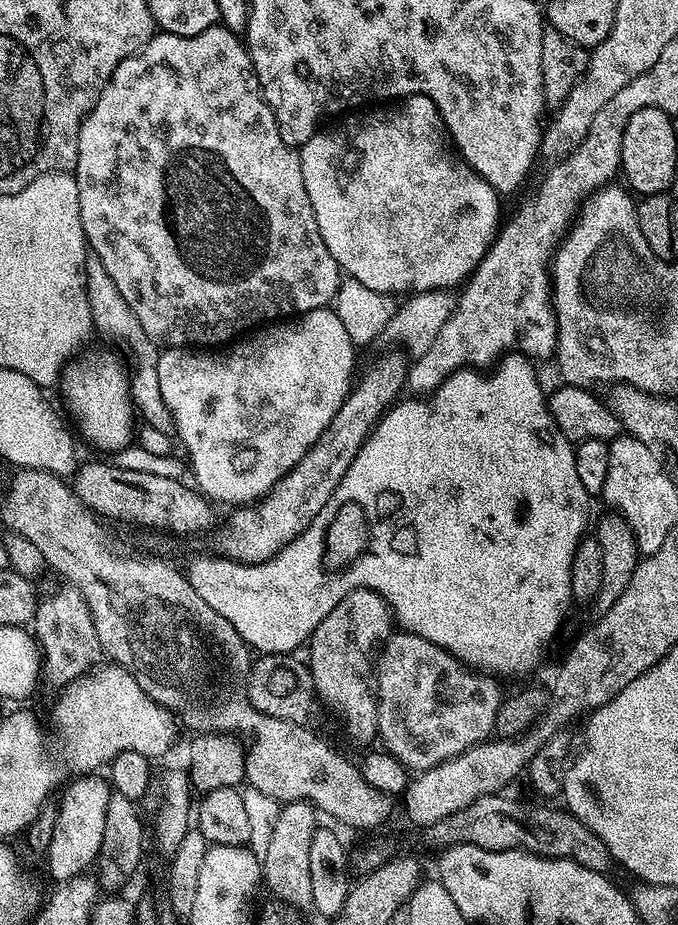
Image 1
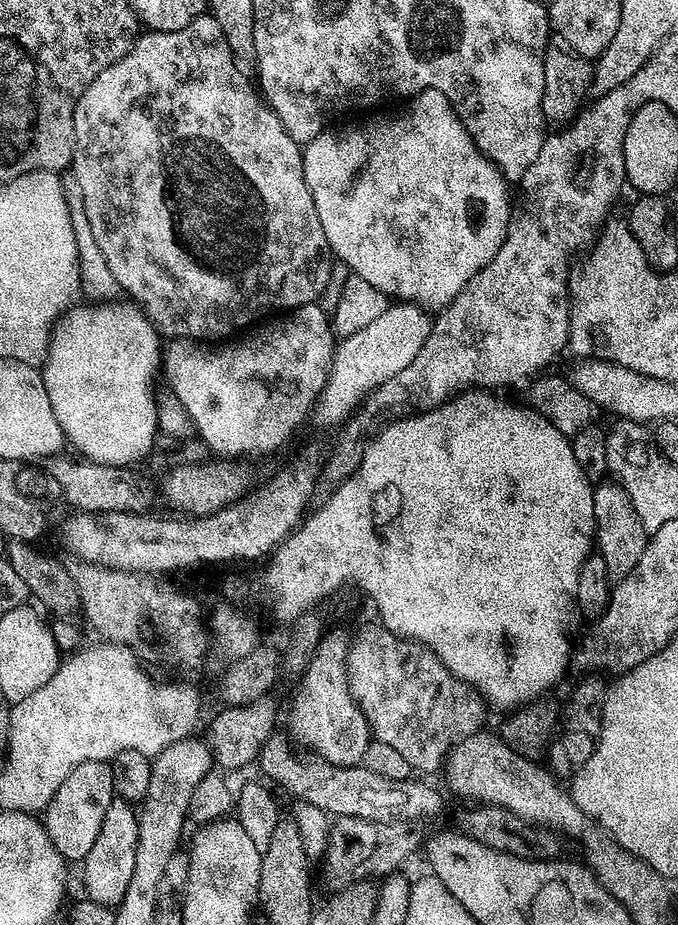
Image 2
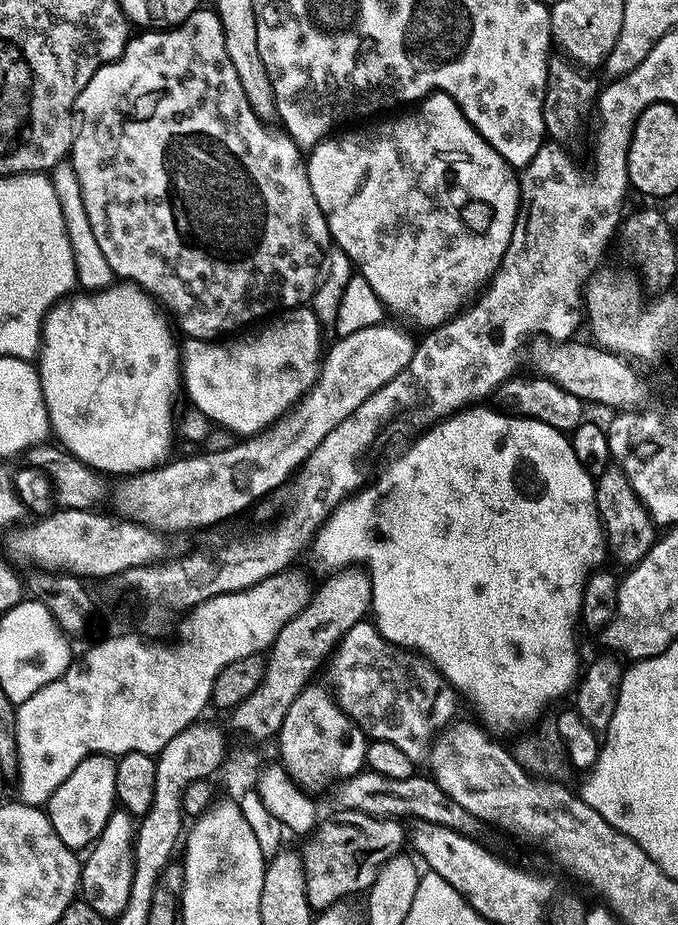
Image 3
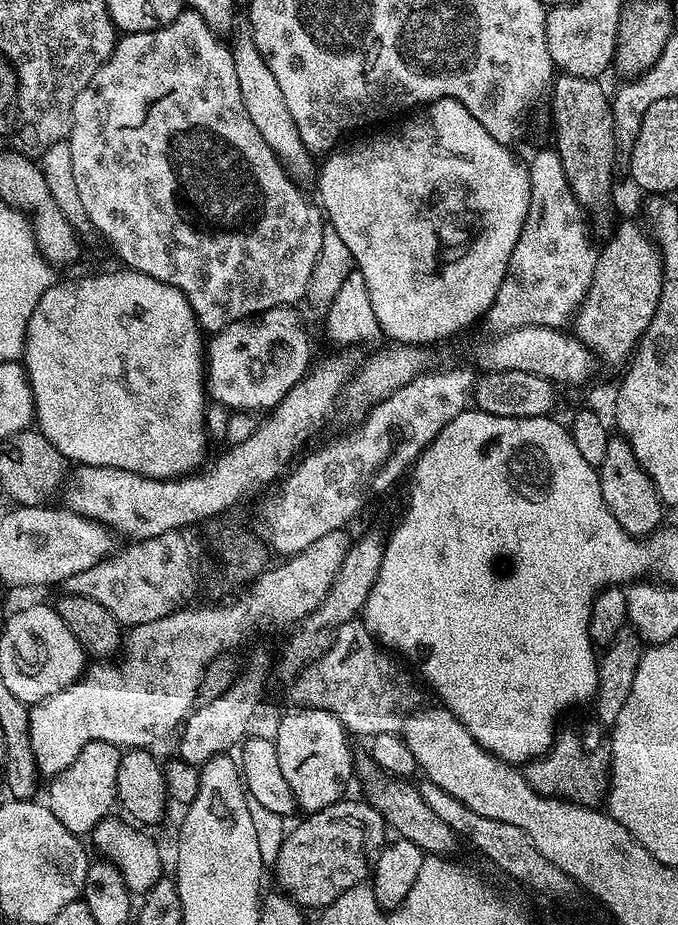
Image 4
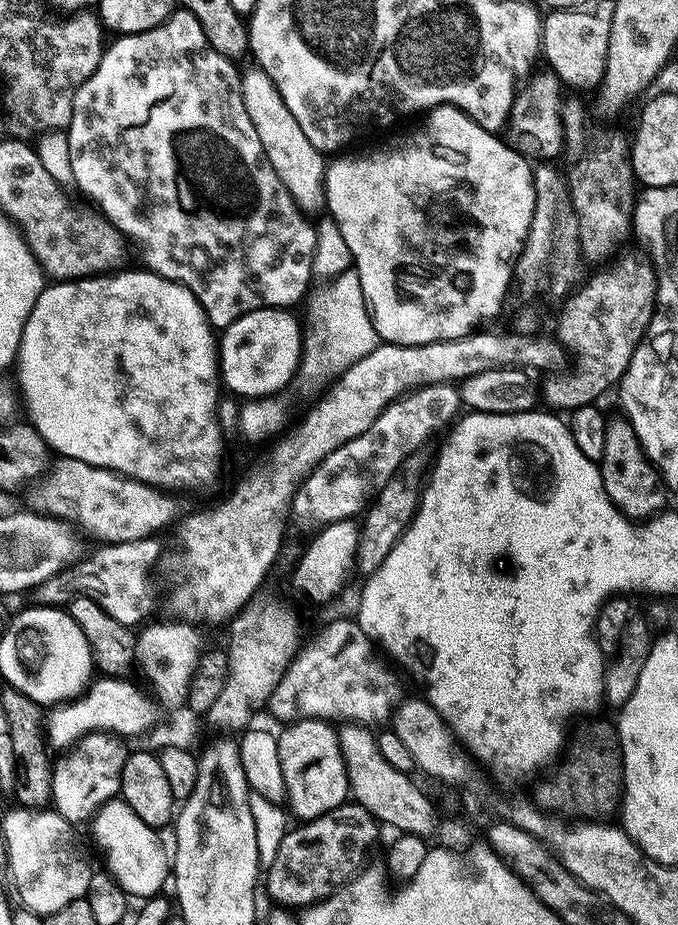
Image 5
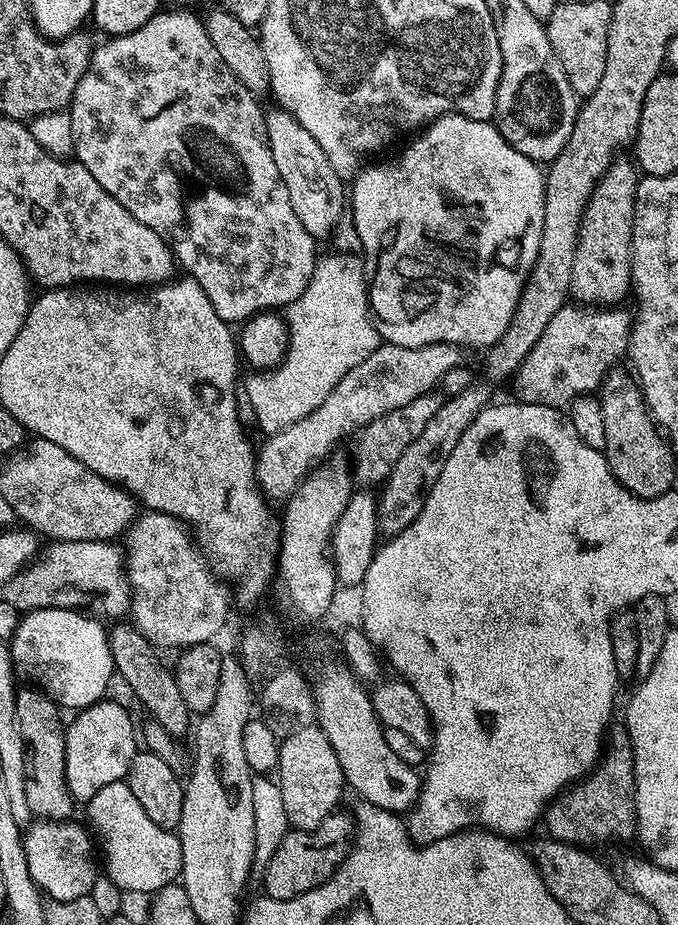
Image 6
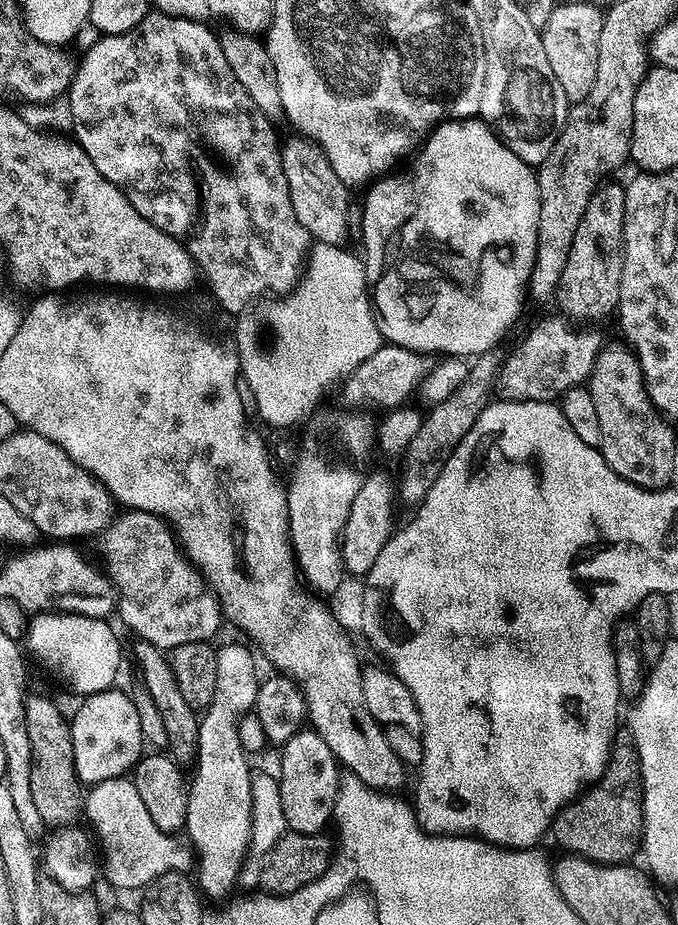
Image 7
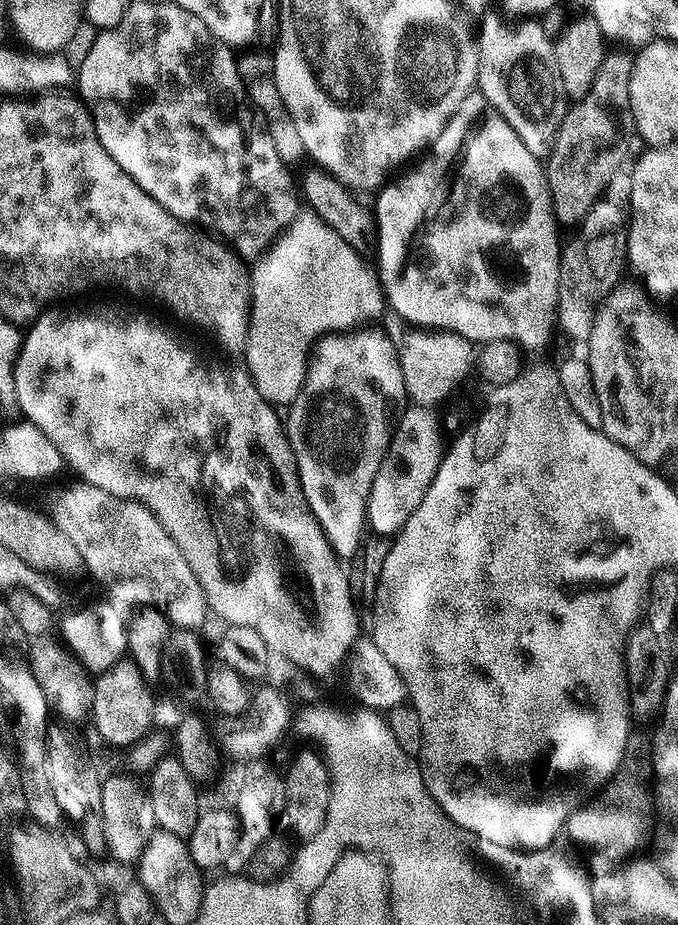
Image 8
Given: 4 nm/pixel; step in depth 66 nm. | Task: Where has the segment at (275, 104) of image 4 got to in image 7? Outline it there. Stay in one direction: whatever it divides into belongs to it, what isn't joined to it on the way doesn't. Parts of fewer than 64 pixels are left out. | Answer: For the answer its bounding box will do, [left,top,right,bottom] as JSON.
[280,138,350,245]

